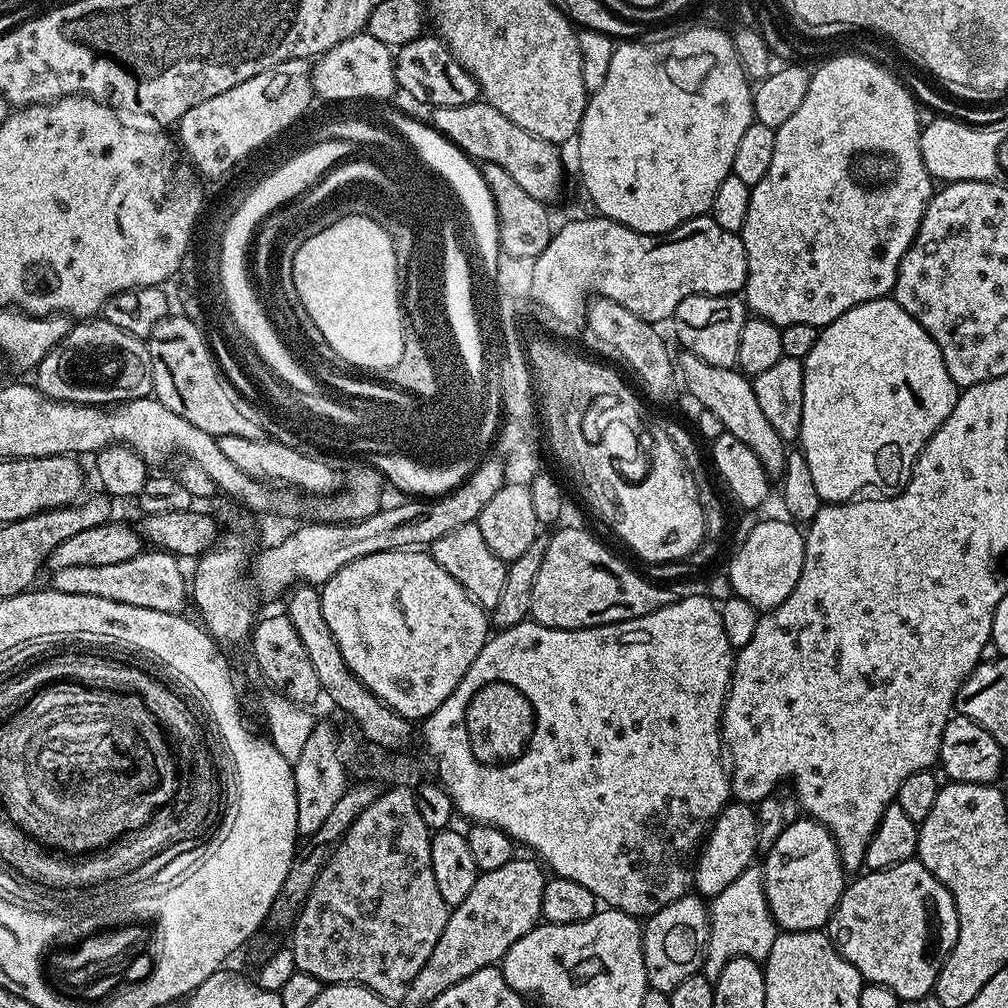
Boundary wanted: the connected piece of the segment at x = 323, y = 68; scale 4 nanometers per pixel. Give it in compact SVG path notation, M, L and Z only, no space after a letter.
M367 30L325 52L311 65L310 75L313 93L324 100L388 102L398 92L393 49L378 42Z

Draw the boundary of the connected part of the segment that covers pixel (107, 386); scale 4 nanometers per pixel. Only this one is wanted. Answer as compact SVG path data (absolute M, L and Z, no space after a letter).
M103 318L73 323L71 334L46 354L40 367L35 369L35 376L35 387L43 396L67 404L115 406L125 400L153 395L147 343Z

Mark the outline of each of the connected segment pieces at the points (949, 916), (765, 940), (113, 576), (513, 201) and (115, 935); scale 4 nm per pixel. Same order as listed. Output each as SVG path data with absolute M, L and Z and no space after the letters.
M916 858L898 866L865 871L853 880L856 881L853 884L851 881L845 887L838 906L827 922L826 932L832 943L846 958L846 962L860 971L867 983L881 984L894 990L901 1001L929 995L935 989L944 959L952 955L958 938L960 915L954 898L946 886L942 886L942 882L938 882L938 878L934 878L934 874L930 874L930 870L926 870L926 866Z
M756 866L747 868L708 904L708 945L704 947L702 975L715 982L722 974L722 966L734 958L767 960L777 935L776 919L770 914L764 893L764 873Z
M141 550L134 558L126 558L126 562L113 562L110 566L66 566L66 570L52 572L51 591L62 594L82 594L90 598L106 598L110 602L122 602L126 606L142 606L146 610L162 610L163 612L183 613L184 600L189 599L190 588L186 583L186 572L180 569L181 561L171 552L159 550Z
M483 162L479 169L494 198L501 253L526 261L535 260L552 241L554 223L552 224L552 216L548 213L549 205L543 204L538 198L530 198L530 194L526 194L526 190L522 190L522 186L518 186L518 182L514 182L514 178L502 170L502 166L494 166L494 162Z
M143 923L125 924L118 928L101 930L95 936L80 941L80 945L69 952L49 955L46 960L46 975L49 984L60 996L70 1000L95 1002L111 996L128 976L132 963L150 944L150 932Z

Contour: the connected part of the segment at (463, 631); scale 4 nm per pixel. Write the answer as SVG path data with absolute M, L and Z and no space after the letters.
M424 550L379 552L370 554L366 558L358 558L358 562L350 562L350 566L342 566L342 570L334 574L334 578L330 578L322 585L320 601L322 615L326 618L326 626L330 626L330 634L334 634L334 642L338 642L338 650L342 652L346 666L380 701L413 722L423 721L425 716L436 712L438 706L446 702L446 698L450 698L458 682L462 682L466 670L470 670L474 658L478 658L482 646L488 641L490 635L489 613L472 600L470 594L466 594L466 590L462 590L462 586L458 586L458 582L454 582L454 578L450 578L450 574L446 574L446 570L442 570L442 566L438 566L438 562L434 562L432 555Z

